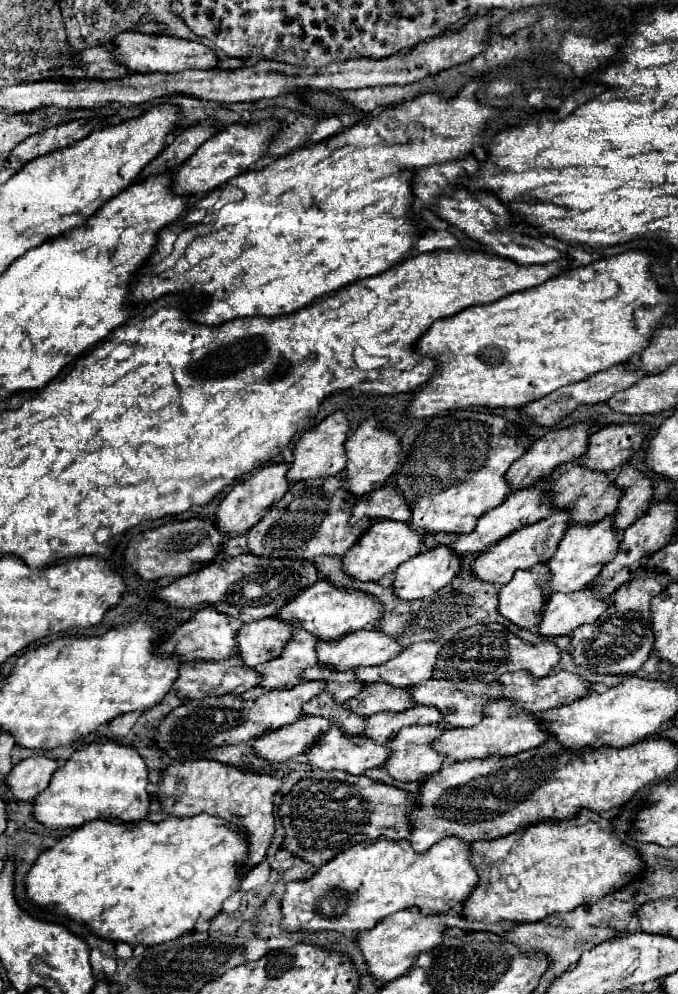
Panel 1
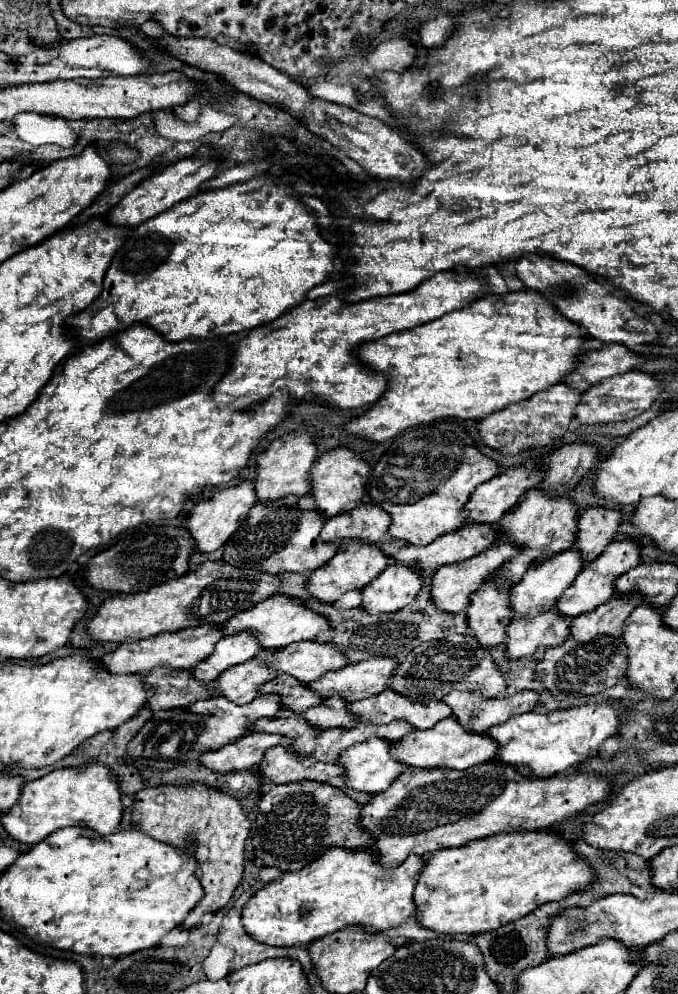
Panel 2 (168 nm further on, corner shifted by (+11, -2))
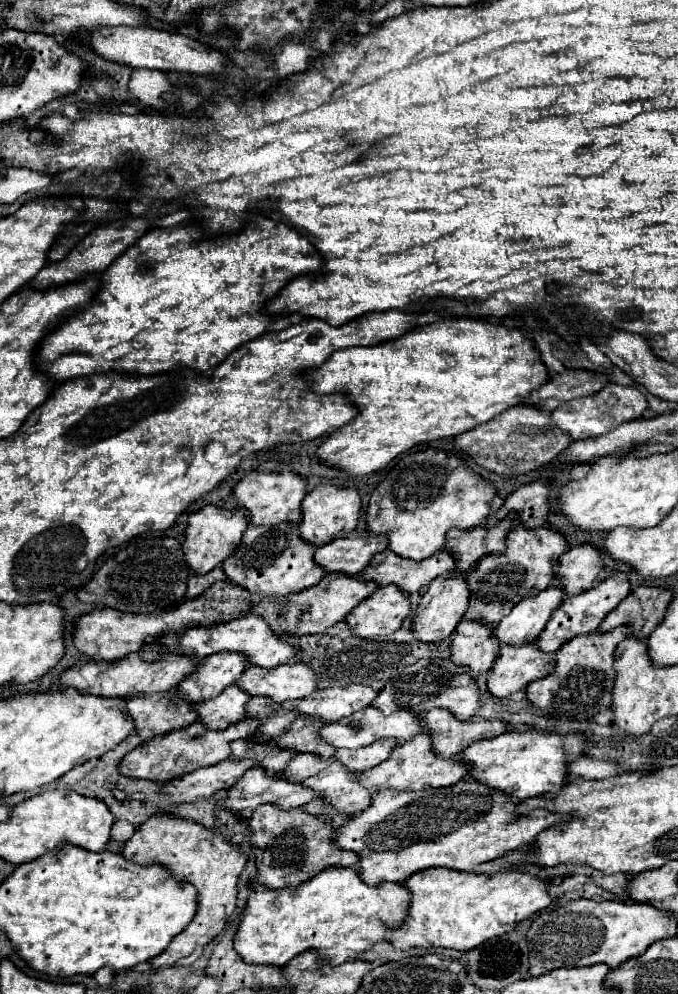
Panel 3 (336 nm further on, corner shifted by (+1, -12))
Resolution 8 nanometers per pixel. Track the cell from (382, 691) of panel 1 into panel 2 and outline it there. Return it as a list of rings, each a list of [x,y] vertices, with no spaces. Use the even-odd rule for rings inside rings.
[[[323,699],[317,707],[307,709],[305,713],[301,713],[301,717],[313,727],[313,729],[351,729],[353,727],[353,719],[349,719],[349,715],[345,715],[345,705],[341,703],[341,699]]]

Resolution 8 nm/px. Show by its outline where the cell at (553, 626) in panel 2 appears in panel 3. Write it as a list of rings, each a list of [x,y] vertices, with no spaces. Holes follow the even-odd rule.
[[[535,641],[517,647],[503,645],[487,679],[487,689],[495,697],[509,697],[531,681],[547,677],[553,669],[555,653],[543,653]]]

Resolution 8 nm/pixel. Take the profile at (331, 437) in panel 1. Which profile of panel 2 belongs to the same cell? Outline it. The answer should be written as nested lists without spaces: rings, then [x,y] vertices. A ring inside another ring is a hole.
[[[287,435],[283,439],[275,439],[265,451],[257,455],[255,467],[257,467],[257,477],[255,477],[255,493],[261,503],[267,501],[279,501],[287,495],[307,495],[311,489],[311,483],[307,479],[309,469],[315,461],[317,447],[315,441],[309,435]]]

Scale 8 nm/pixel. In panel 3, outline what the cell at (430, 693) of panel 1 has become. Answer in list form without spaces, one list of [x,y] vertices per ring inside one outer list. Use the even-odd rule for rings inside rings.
[[[373,707],[361,709],[359,713],[353,713],[351,717],[347,717],[347,721],[337,721],[335,725],[327,725],[321,729],[321,735],[327,739],[327,743],[331,743],[337,749],[339,747],[345,747],[345,749],[367,747],[373,741],[383,739],[383,737],[395,737],[401,741],[411,741],[411,737],[417,737],[419,733],[429,733],[429,729],[417,717],[413,717],[409,711],[395,711],[391,715],[383,715],[379,709],[373,709]]]

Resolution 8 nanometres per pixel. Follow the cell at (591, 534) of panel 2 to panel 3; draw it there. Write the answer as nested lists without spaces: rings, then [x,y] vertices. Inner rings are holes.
[[[583,543],[577,547],[569,547],[559,557],[559,585],[567,591],[567,595],[583,593],[597,585],[599,573],[603,571],[603,559],[601,549],[593,543]]]

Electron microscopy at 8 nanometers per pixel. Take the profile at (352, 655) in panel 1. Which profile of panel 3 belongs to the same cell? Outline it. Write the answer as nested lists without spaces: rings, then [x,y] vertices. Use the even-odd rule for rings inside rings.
[[[279,665],[275,669],[249,667],[235,683],[251,695],[267,695],[275,703],[307,697],[315,691],[315,671],[311,665]]]

